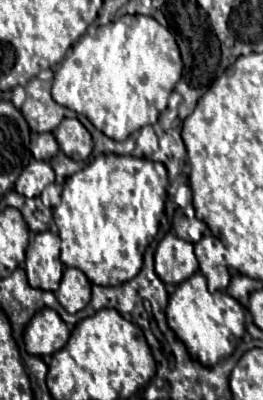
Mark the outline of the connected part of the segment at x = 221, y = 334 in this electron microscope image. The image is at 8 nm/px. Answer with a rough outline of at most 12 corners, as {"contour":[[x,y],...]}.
{"contour":[[200,272],[178,284],[166,316],[204,366],[230,356],[244,308],[210,294]]}

